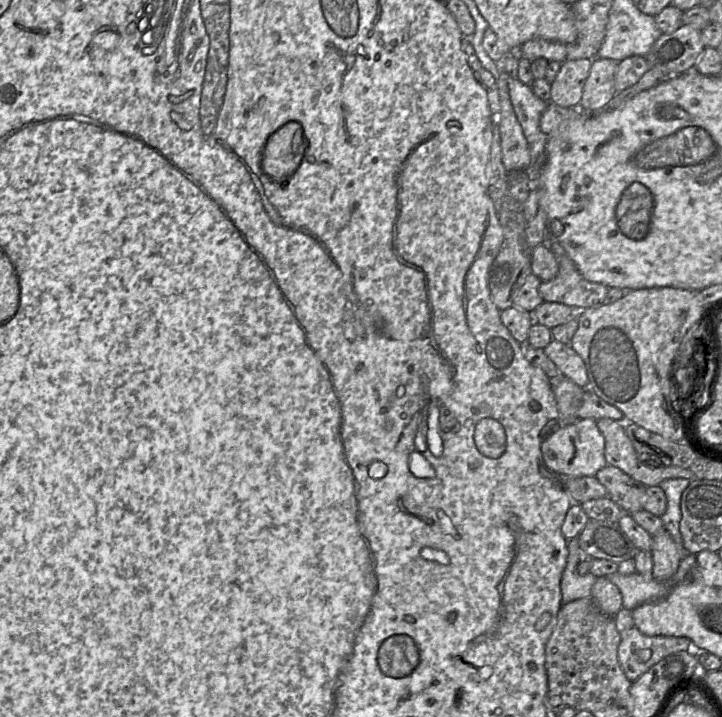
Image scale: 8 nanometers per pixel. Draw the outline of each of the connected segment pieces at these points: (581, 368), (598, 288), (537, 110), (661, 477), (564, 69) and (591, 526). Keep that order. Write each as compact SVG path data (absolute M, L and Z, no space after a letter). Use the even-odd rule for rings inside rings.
M552 339L543 350L557 366L562 377L581 388L588 388L589 379L585 363L570 345Z
M548 239L547 244L557 259L559 270L552 280L541 282L539 293L543 300L565 304L575 311L602 304L609 288L585 279L556 239Z
M509 77L507 80L510 100L523 133L532 147L533 144L544 144L548 138L541 132L540 118L548 102L537 97L529 84Z
M600 419L597 426L605 438L605 460L609 466L619 468L645 487L659 486L667 479L693 480L695 475L689 468L677 466L650 467L643 464L626 434L625 422Z
M582 58L562 63L551 84L551 102L565 108L579 107L592 60Z
M589 519L577 537L584 555L617 564L634 559L639 551L618 523Z

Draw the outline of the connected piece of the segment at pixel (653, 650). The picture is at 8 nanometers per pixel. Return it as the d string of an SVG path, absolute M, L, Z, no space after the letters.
M622 608L614 619L621 637L618 647L619 664L631 683L665 657L693 650L692 642L687 637L642 634L634 624L632 611L626 608Z

